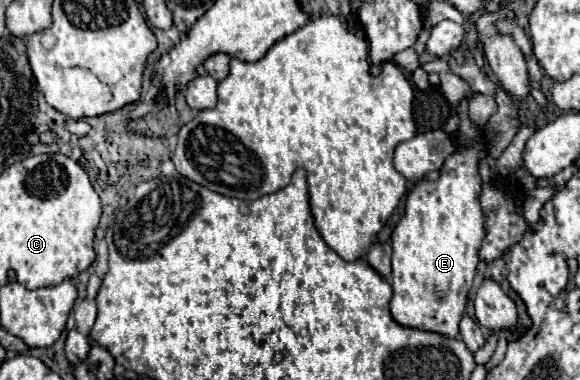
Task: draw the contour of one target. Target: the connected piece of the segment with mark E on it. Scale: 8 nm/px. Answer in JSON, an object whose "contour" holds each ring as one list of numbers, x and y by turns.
{"contour":[[485,142,473,148,459,148,449,156,441,168,441,176,435,182,419,182,405,204,405,216,393,230,393,274,391,274,391,316,397,324,407,328,417,328,425,332,435,332,447,338,459,336,459,320,465,312,467,292,475,278,475,268,479,264,477,252,485,236,483,214,479,206,481,178,477,172,477,162,485,154]]}

